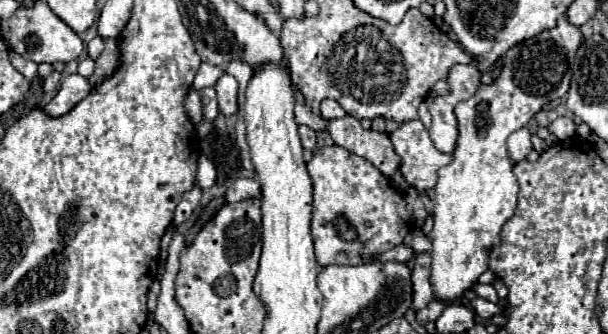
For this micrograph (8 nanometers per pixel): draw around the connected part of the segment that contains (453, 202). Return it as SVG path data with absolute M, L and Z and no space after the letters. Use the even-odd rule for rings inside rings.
M561 16L555 28L513 46L505 54L503 70L491 86L481 84L469 100L457 104L459 140L453 162L439 170L433 198L435 224L429 234L433 244L431 286L437 300L451 302L463 296L487 270L489 252L501 244L501 228L517 208L519 184L505 140L511 132L523 128L545 104L567 94L579 44L579 28Z

